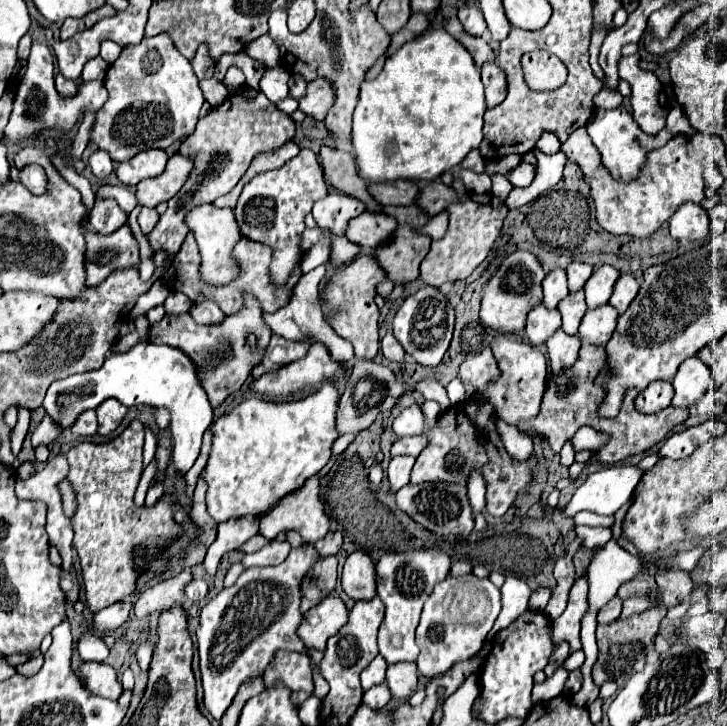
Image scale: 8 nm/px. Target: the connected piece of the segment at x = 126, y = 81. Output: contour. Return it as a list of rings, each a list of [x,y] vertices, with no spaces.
[[[168,34],[144,38],[140,44],[122,48],[120,58],[106,72],[108,100],[96,114],[92,142],[106,150],[114,162],[126,162],[150,148],[168,148],[192,134],[204,104],[192,64],[176,50]]]

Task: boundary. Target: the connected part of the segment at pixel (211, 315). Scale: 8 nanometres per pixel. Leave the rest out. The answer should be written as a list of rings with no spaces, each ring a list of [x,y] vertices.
[[[202,302],[202,304],[192,304],[190,308],[192,318],[198,324],[218,324],[224,320],[222,310],[216,306],[216,302]]]

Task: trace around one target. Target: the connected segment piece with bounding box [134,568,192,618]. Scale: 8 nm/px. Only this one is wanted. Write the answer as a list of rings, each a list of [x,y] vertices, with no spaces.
[[[190,568],[182,570],[174,578],[162,580],[156,586],[146,588],[138,596],[138,600],[134,604],[134,614],[138,618],[144,618],[144,616],[148,616],[152,612],[162,612],[162,610],[168,610],[170,606],[174,606],[176,602],[182,600],[182,596],[184,596],[184,582],[188,582],[188,578],[192,578]]]

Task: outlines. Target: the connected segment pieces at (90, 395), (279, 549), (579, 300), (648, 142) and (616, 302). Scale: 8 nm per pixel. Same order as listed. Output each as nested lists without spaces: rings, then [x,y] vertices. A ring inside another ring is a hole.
[[[140,342],[130,352],[108,356],[102,368],[98,368],[96,372],[92,370],[92,372],[76,374],[72,378],[64,378],[60,382],[52,382],[44,398],[44,408],[52,418],[52,422],[56,422],[62,430],[66,430],[76,422],[76,418],[84,410],[98,408],[108,398],[116,398],[126,408],[132,406],[168,408],[172,414],[170,432],[174,438],[172,462],[174,462],[176,476],[184,476],[192,468],[194,460],[200,454],[202,436],[206,428],[212,424],[214,412],[196,378],[196,368],[192,366],[190,358],[182,350]]]
[[[276,542],[276,544],[266,544],[262,550],[254,552],[254,554],[246,554],[242,558],[242,566],[250,568],[250,566],[278,566],[286,560],[288,552],[290,552],[290,544],[288,542]]]
[[[584,290],[580,292],[570,292],[560,304],[558,304],[558,310],[562,314],[562,330],[570,336],[578,334],[578,326],[580,326],[580,320],[582,316],[586,314],[588,306],[586,306],[586,300],[584,300]]]
[[[622,106],[614,108],[614,110],[594,110],[594,114],[588,120],[586,128],[588,128],[588,134],[594,142],[594,146],[598,148],[598,152],[602,156],[602,164],[610,170],[610,174],[614,178],[622,178],[622,182],[628,182],[628,180],[636,178],[636,174],[640,174],[640,166],[644,164],[646,152],[664,146],[672,138],[672,134],[666,128],[656,136],[644,134],[636,126],[632,114]]]
[[[620,274],[618,282],[614,284],[614,294],[610,298],[610,304],[620,312],[624,314],[624,310],[628,308],[628,304],[634,300],[638,292],[638,282],[632,274]]]

